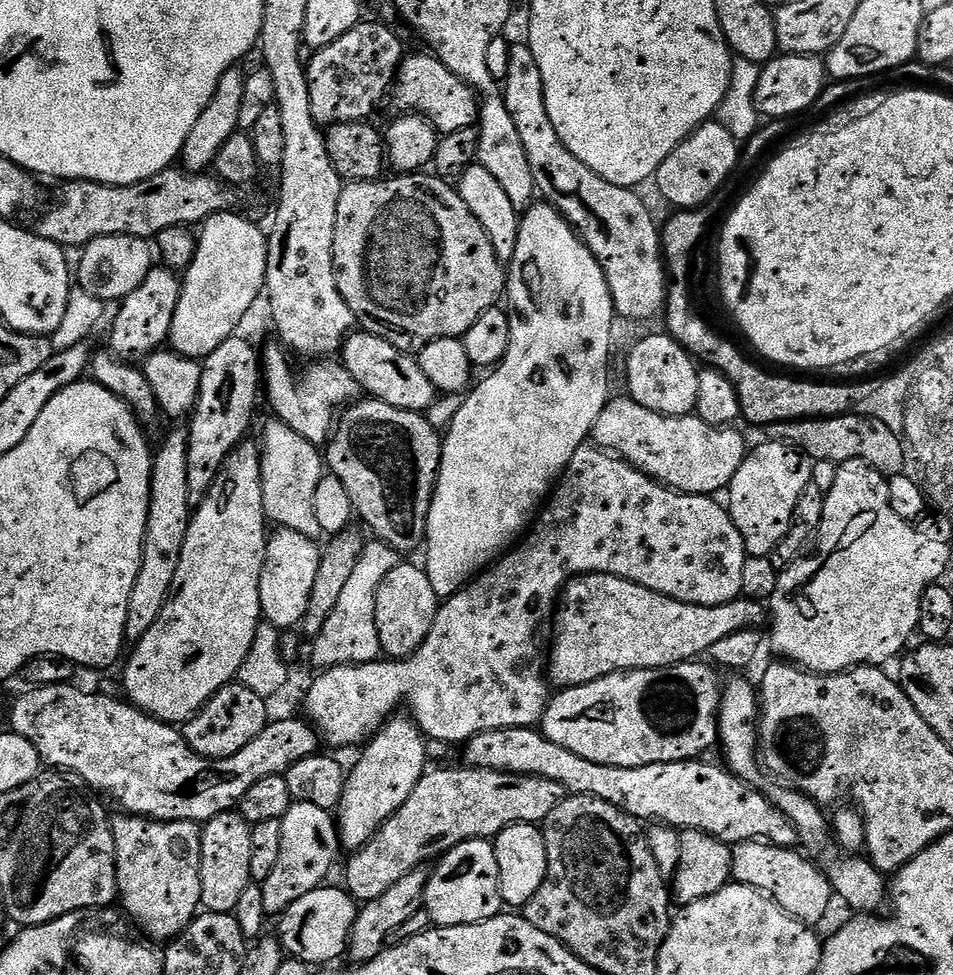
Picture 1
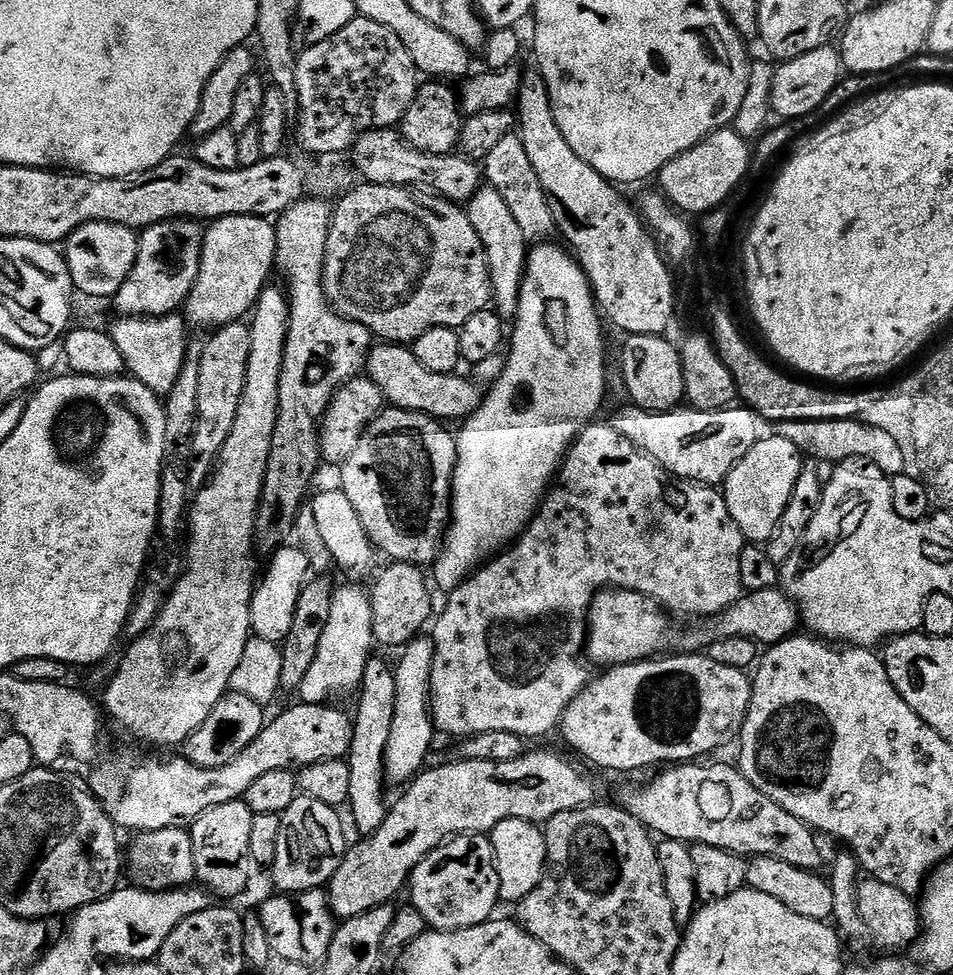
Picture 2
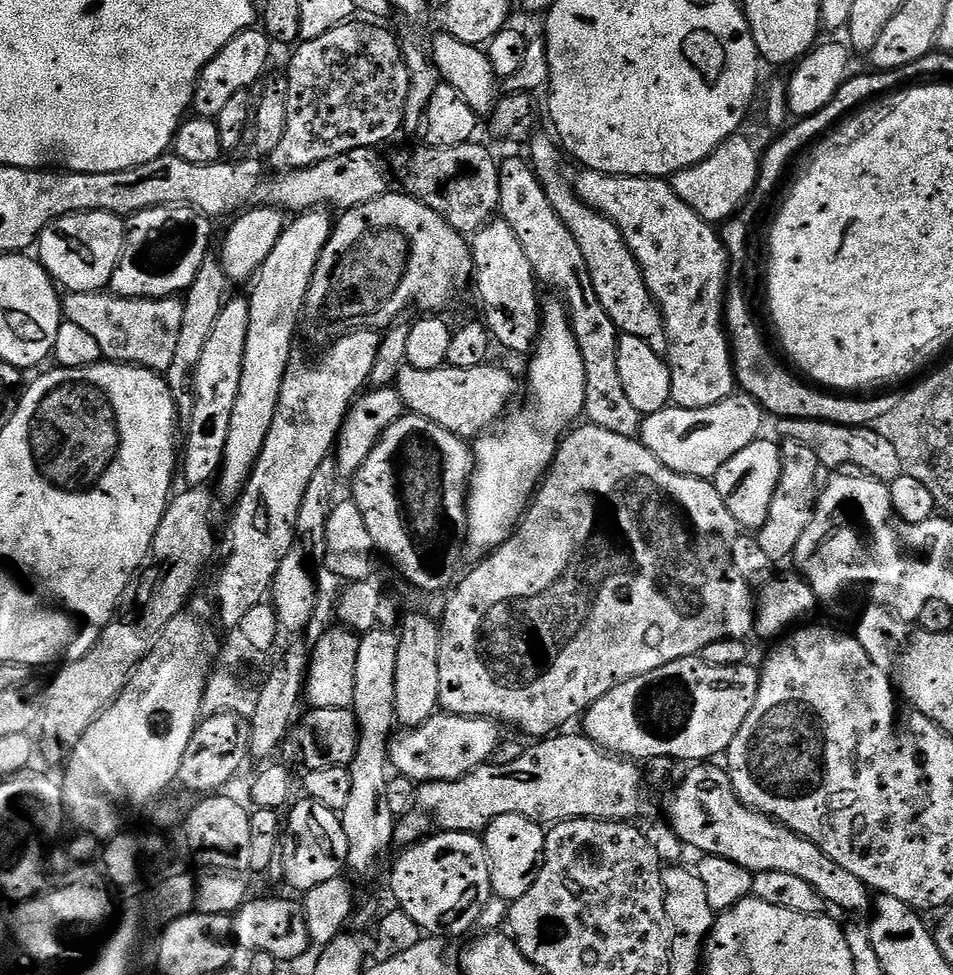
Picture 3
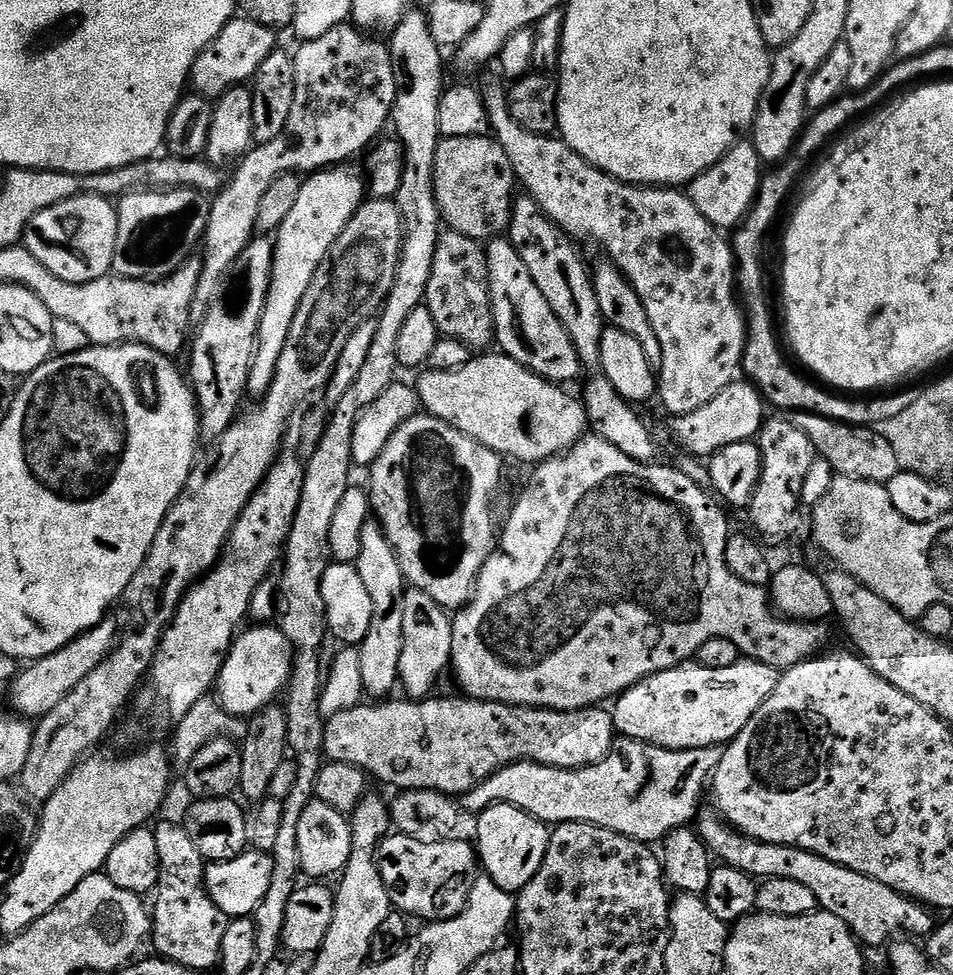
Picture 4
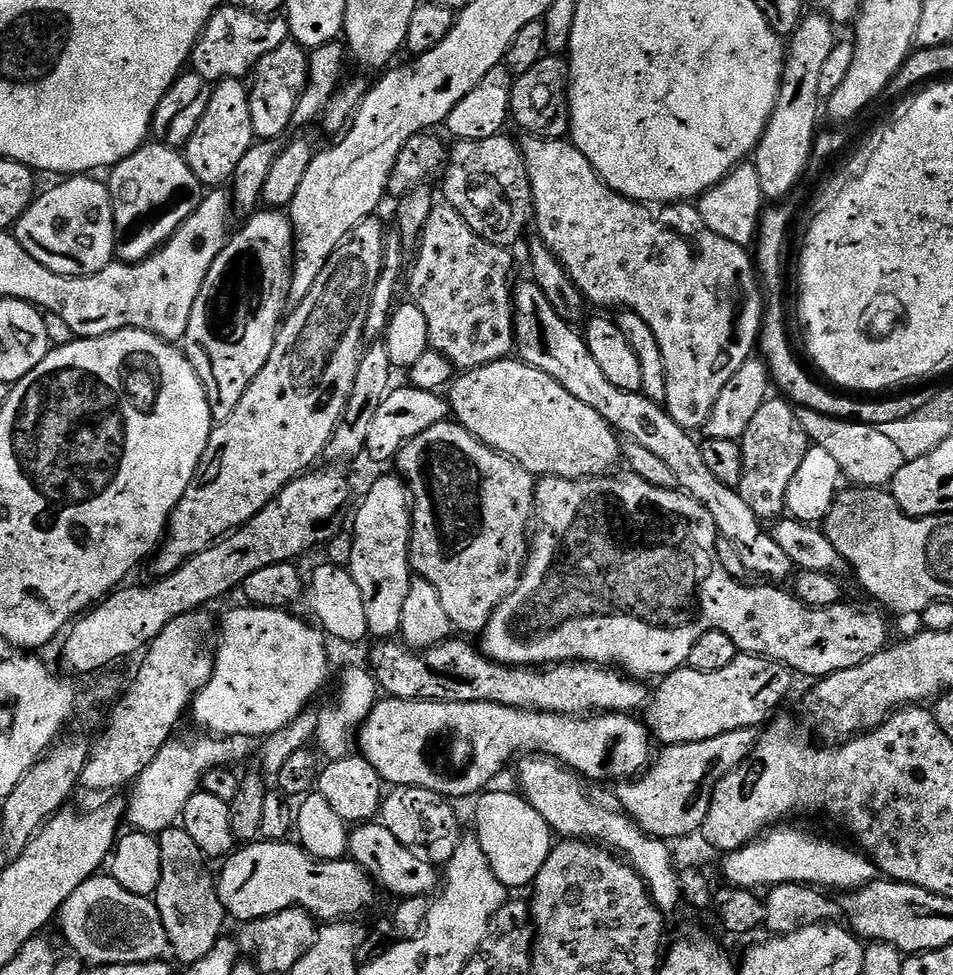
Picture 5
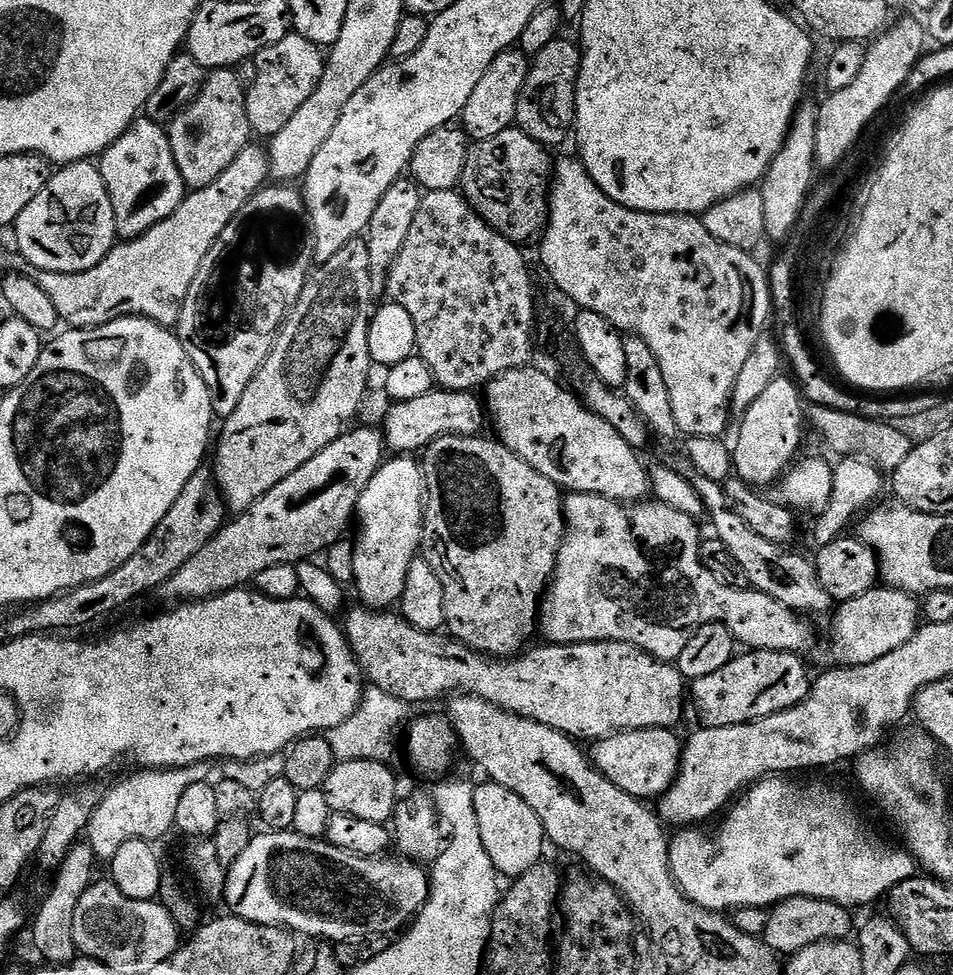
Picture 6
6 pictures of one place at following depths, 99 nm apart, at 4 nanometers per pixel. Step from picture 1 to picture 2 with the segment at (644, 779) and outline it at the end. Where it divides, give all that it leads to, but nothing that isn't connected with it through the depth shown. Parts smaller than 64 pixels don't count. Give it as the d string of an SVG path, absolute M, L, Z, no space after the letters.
M681 762L665 767L661 771L664 773L649 784L630 789L622 807L638 818L649 833L664 840L679 840L685 846L718 846L736 856L778 858L778 862L788 862L790 866L819 869L820 848L813 829L782 810L778 802L766 798L762 790L750 786L739 767L704 763L708 762Z

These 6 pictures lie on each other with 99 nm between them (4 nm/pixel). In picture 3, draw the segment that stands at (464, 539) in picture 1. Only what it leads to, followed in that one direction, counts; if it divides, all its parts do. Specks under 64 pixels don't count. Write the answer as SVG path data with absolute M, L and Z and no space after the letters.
M553 298L553 300L543 301L540 309L540 338L530 359L532 361L528 364L528 392L532 395L532 408L518 412L511 411L503 417L502 425L504 426L497 436L481 435L474 444L472 483L468 485L468 530L466 533L466 556L467 559L469 556L472 562L483 560L489 552L501 548L511 538L525 510L531 504L532 497L536 495L540 481L548 473L562 434L567 433L577 423L576 416L578 418L584 416L586 366L582 362L582 350L578 348L578 342L574 338L572 323L563 300Z

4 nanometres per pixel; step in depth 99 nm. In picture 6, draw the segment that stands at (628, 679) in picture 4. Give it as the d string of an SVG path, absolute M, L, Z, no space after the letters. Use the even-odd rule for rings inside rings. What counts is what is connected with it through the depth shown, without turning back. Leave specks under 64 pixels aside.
M574 492L563 497L564 541L556 555L556 573L540 601L538 632L549 644L585 644L617 640L650 653L656 660L674 662L686 642L707 624L724 624L745 649L805 654L816 644L813 621L782 606L770 594L723 584L706 567L700 554L702 535L697 517L682 514L659 502L632 502L625 506L598 494ZM877 586L862 594L862 598L843 601L832 618L832 656L835 663L856 668L866 662L878 662L878 658L894 654L898 646L906 646L921 626L922 604L911 592Z

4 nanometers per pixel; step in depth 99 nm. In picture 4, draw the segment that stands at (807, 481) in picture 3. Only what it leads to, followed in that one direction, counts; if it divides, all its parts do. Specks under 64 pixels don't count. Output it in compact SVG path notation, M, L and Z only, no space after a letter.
M786 418L765 419L758 443L762 474L747 506L746 515L752 519L757 537L765 541L788 540L800 528L800 499L804 496L804 483L807 482L812 467L818 464L816 447L814 442L810 442L810 438L806 438L806 434L802 434L802 430L798 430L798 426L794 426Z

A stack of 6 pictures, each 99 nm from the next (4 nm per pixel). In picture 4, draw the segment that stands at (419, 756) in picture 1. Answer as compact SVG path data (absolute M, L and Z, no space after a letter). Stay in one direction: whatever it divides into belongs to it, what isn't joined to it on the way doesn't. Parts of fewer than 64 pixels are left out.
M412 588L405 591L402 606L402 658L400 659L399 687L404 688L403 695L413 701L431 697L443 672L449 671L452 663L452 616L430 594L422 594L422 590Z

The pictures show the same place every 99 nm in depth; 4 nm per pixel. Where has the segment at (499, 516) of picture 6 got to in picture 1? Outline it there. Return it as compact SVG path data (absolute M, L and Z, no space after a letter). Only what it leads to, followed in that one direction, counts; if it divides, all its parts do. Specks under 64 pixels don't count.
M360 398L339 413L326 445L327 467L346 486L353 513L364 519L375 539L401 554L425 543L441 443L441 433L427 415L407 412L381 400Z

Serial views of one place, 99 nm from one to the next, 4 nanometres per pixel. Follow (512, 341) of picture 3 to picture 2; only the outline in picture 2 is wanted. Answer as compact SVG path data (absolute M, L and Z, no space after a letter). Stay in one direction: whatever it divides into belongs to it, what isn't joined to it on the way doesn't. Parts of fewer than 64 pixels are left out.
M481 186L474 194L474 198L468 201L466 211L470 218L470 226L474 226L474 230L478 230L478 238L482 238L482 246L486 250L486 262L488 263L490 282L492 283L492 304L495 311L499 312L501 317L504 318L515 317L520 301L520 287L524 277L524 264L528 260L530 242L522 234L518 222L514 219L514 214L510 214L510 209L506 206L506 201L498 194L498 190Z

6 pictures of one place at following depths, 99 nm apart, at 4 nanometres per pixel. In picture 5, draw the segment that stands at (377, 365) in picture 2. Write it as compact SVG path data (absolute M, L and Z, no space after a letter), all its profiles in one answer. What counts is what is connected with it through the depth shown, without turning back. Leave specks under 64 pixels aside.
M509 358L507 360L499 360L498 362L490 362L486 366L478 366L461 371L459 375L453 379L452 383L446 389L446 399L455 423L464 427L474 438L478 438L486 446L490 446L496 452L501 452L503 456L509 456L512 460L516 460L521 466L531 472L537 478L545 476L557 476L558 478L570 478L571 480L584 480L587 476L603 476L611 473L616 463L622 460L622 440L615 428L610 427L602 418L602 414L598 414L598 410L594 410L590 406L586 406L586 402L578 402L578 398L574 398L574 394L570 394L570 390L566 390L566 386L562 386L558 382L554 382L554 378L550 378L550 374L546 374L542 370L538 370L534 366L524 363L519 358Z

